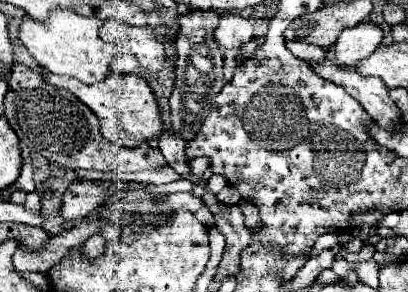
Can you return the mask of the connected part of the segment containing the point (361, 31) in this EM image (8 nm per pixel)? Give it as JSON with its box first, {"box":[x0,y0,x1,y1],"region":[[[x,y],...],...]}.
{"box":[329,23,383,67],"region":[[[361,23],[343,29],[329,51],[339,67],[355,67],[361,59],[369,57],[369,53],[381,45],[381,39],[383,31],[379,25]]]}

